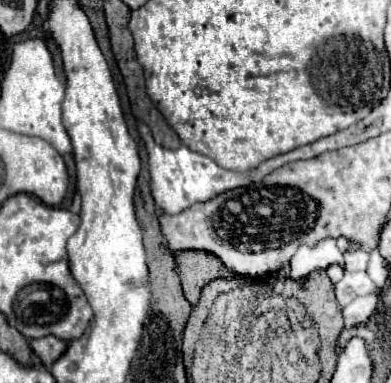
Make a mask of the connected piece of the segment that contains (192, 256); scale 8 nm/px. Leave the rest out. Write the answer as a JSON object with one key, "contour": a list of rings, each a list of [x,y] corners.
{"contour":[[[185,250],[175,254],[177,272],[183,282],[183,294],[191,306],[199,302],[201,288],[217,278],[233,278],[233,274],[213,256],[201,250]]]}

